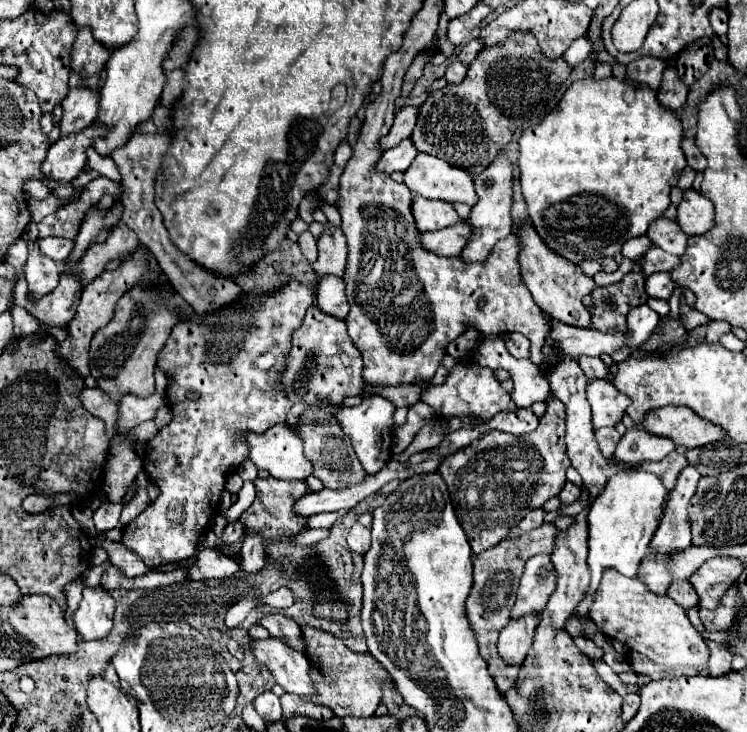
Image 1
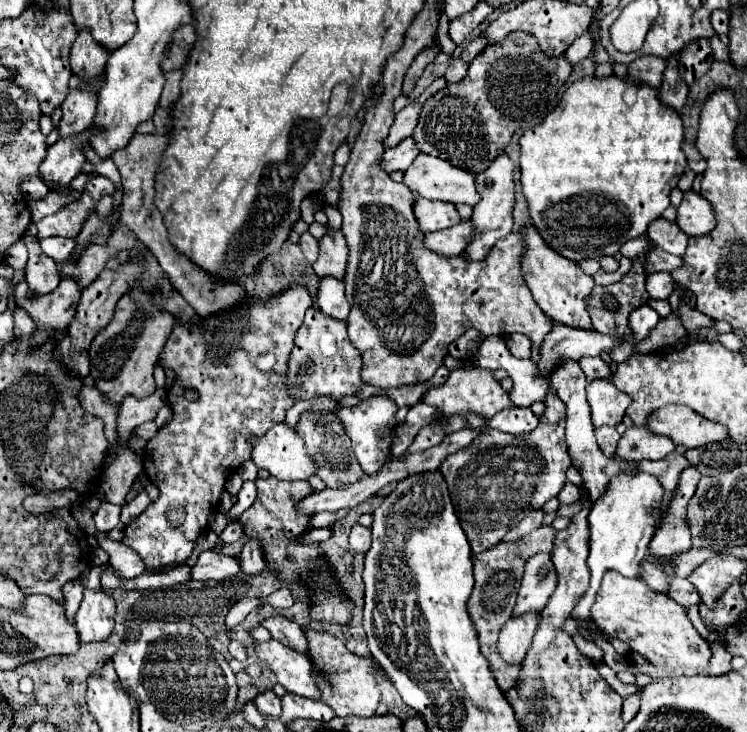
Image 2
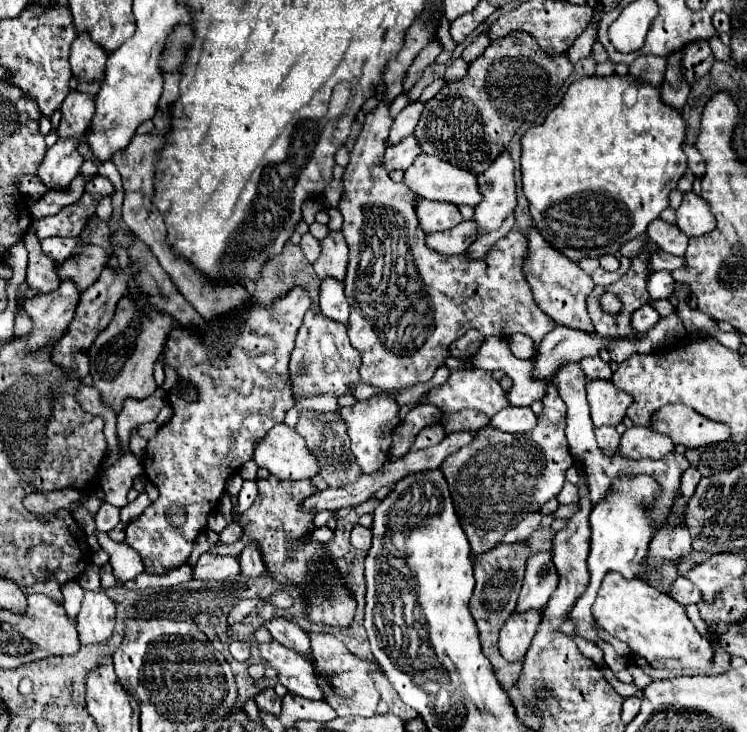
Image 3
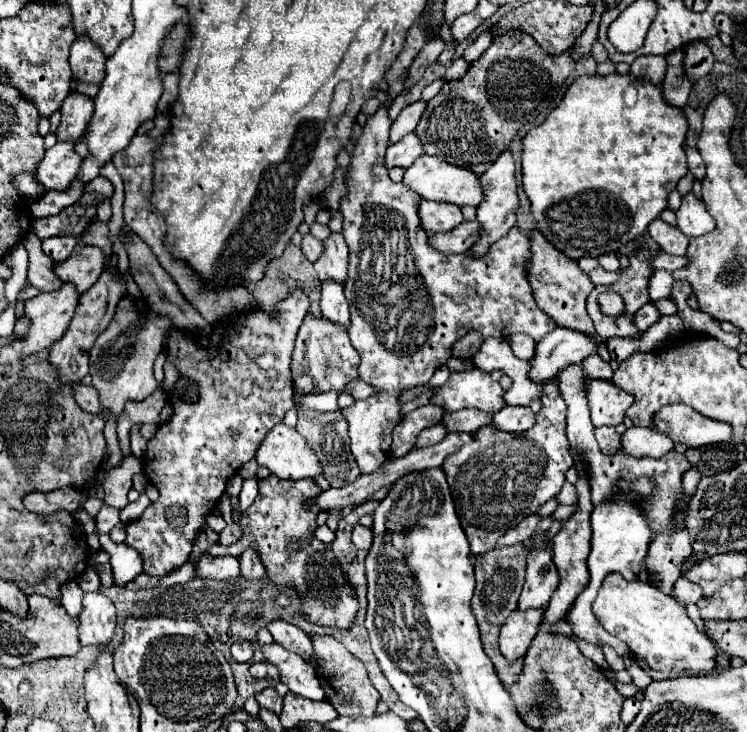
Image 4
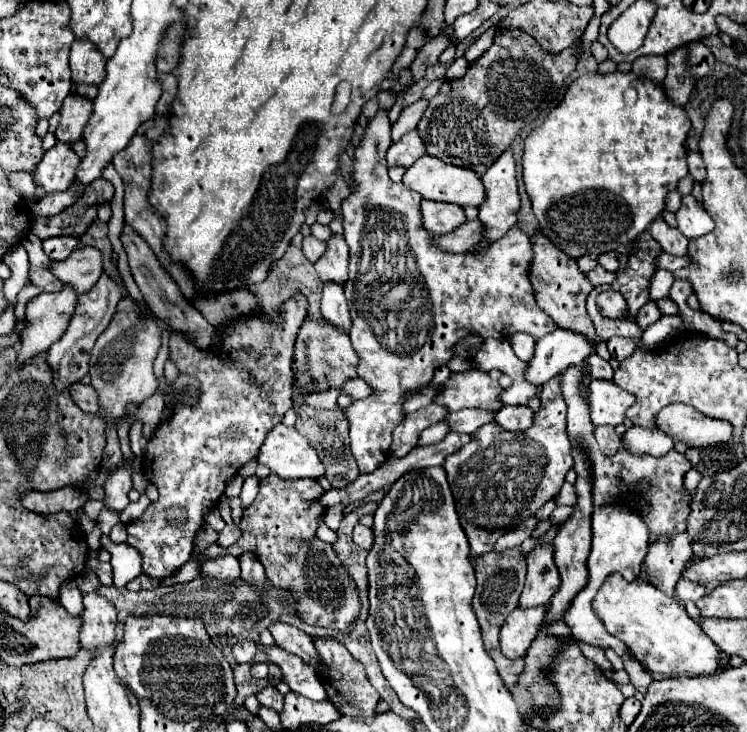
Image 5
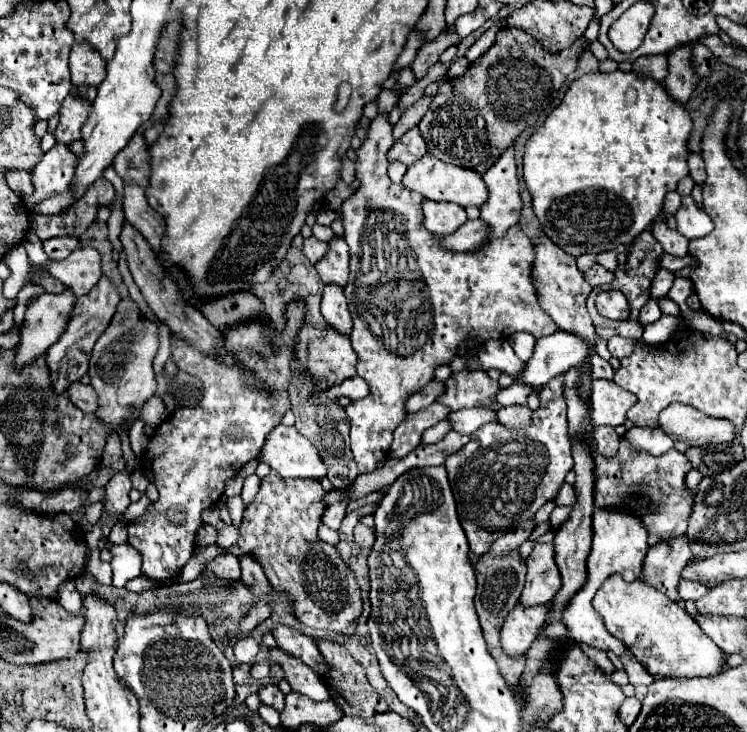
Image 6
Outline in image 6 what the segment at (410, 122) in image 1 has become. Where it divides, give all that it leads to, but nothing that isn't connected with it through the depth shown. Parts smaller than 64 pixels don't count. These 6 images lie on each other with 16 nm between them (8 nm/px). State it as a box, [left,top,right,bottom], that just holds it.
[394,96,432,140]

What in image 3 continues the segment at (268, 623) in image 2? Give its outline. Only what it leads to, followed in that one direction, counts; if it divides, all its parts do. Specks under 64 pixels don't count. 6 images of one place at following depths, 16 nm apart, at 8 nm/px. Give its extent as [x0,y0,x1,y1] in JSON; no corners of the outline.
[266,618,312,660]

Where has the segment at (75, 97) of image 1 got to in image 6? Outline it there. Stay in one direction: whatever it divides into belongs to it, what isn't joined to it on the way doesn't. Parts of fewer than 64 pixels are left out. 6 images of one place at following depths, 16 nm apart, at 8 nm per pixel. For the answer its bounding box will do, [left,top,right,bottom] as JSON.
[54,96,90,144]

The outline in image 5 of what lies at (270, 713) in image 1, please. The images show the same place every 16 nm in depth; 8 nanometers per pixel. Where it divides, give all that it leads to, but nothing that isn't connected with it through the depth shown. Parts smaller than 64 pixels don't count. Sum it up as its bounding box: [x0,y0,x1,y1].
[258,686,284,712]

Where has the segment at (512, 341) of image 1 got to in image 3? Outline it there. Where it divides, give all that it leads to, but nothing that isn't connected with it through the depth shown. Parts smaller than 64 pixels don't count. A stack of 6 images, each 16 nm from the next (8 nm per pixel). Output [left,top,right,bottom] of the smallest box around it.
[508,334,534,360]

